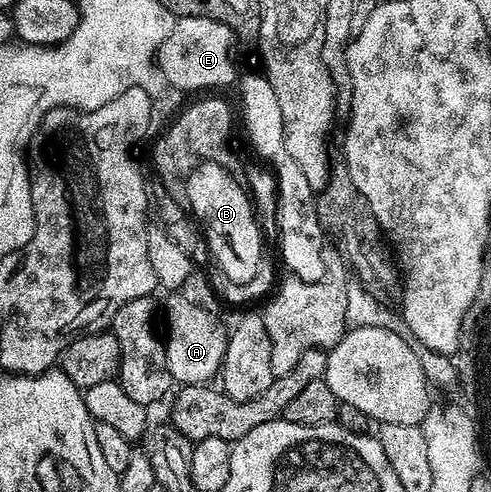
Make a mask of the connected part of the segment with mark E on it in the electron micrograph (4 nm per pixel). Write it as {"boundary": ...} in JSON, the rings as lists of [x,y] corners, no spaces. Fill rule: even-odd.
{"boundary":[[[180,17],[171,33],[167,33],[167,41],[157,48],[155,62],[168,86],[178,87],[184,93],[205,93],[208,87],[225,87],[238,78],[239,70],[233,64],[233,42],[233,31],[211,17]]]}

